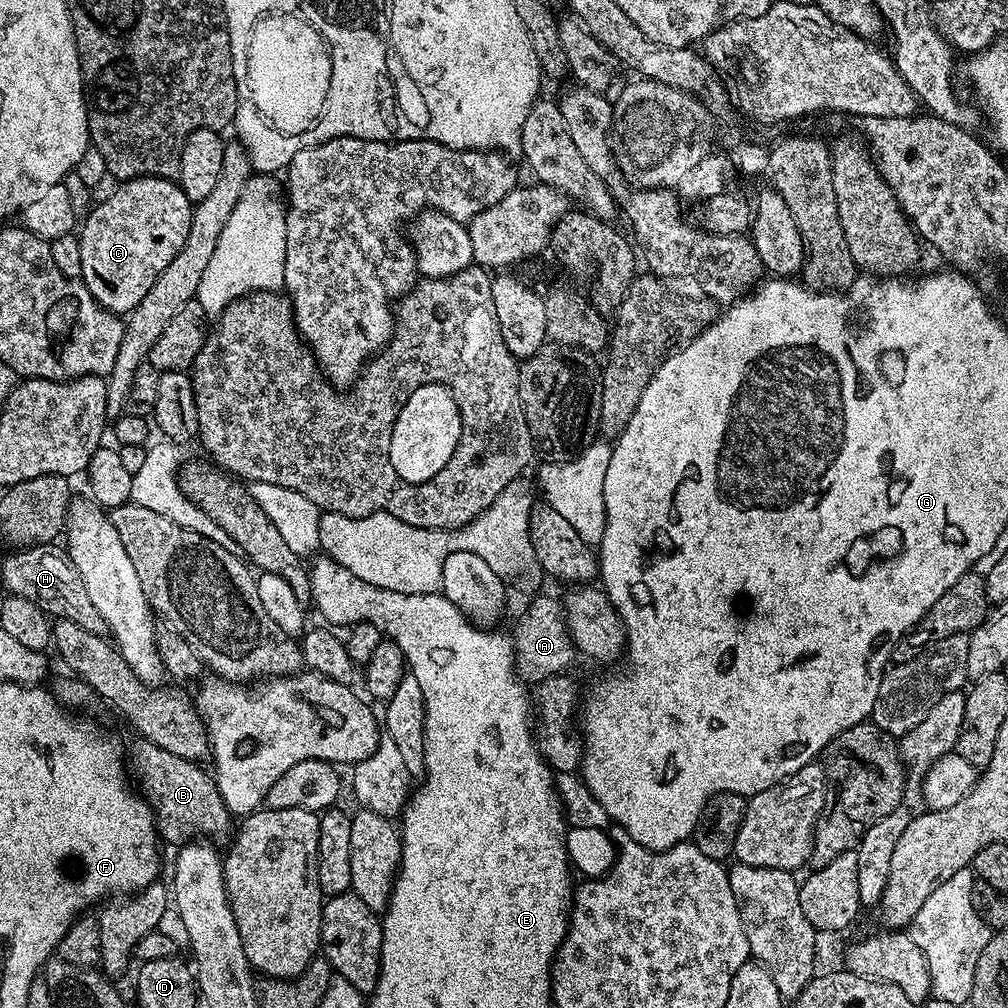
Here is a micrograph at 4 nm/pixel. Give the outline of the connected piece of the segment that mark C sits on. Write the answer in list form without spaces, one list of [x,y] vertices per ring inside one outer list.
[[[153,175],[117,183],[110,198],[93,203],[78,228],[82,246],[82,274],[79,279],[106,311],[127,314],[142,302],[142,298],[146,298],[150,286],[158,282],[158,274],[162,274],[162,270],[174,262],[174,254],[182,250],[186,234],[190,234],[193,207],[194,201],[186,198],[175,179]]]

